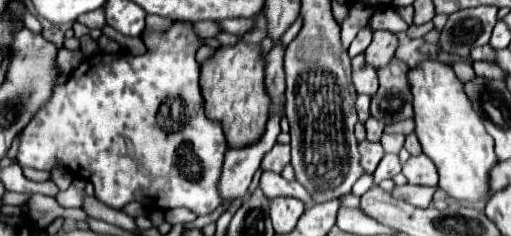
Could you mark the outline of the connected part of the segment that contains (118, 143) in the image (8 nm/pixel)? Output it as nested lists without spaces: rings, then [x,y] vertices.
[[[174,23],[174,27],[170,27],[166,33],[160,35],[142,35],[148,53],[134,57],[134,55],[108,55],[108,53],[98,53],[94,57],[84,59],[86,63],[80,63],[70,79],[56,89],[56,95],[52,95],[52,99],[36,113],[36,117],[32,119],[32,123],[28,123],[28,127],[20,133],[20,145],[18,145],[18,165],[20,167],[32,167],[32,169],[42,169],[42,171],[50,171],[58,165],[62,165],[64,169],[70,169],[72,175],[76,177],[84,177],[86,181],[92,181],[94,189],[96,189],[96,199],[102,201],[108,207],[114,209],[122,209],[126,203],[130,201],[138,201],[148,209],[160,207],[160,209],[174,209],[174,207],[186,207],[196,215],[208,215],[212,213],[218,205],[220,205],[220,193],[218,193],[218,183],[220,183],[220,175],[222,175],[222,165],[224,165],[224,153],[228,149],[222,125],[216,123],[214,119],[206,117],[204,111],[204,99],[200,95],[200,87],[198,87],[198,75],[200,75],[200,65],[196,61],[196,49],[200,47],[200,39],[196,37],[196,33],[192,31],[192,27],[188,23]]]

